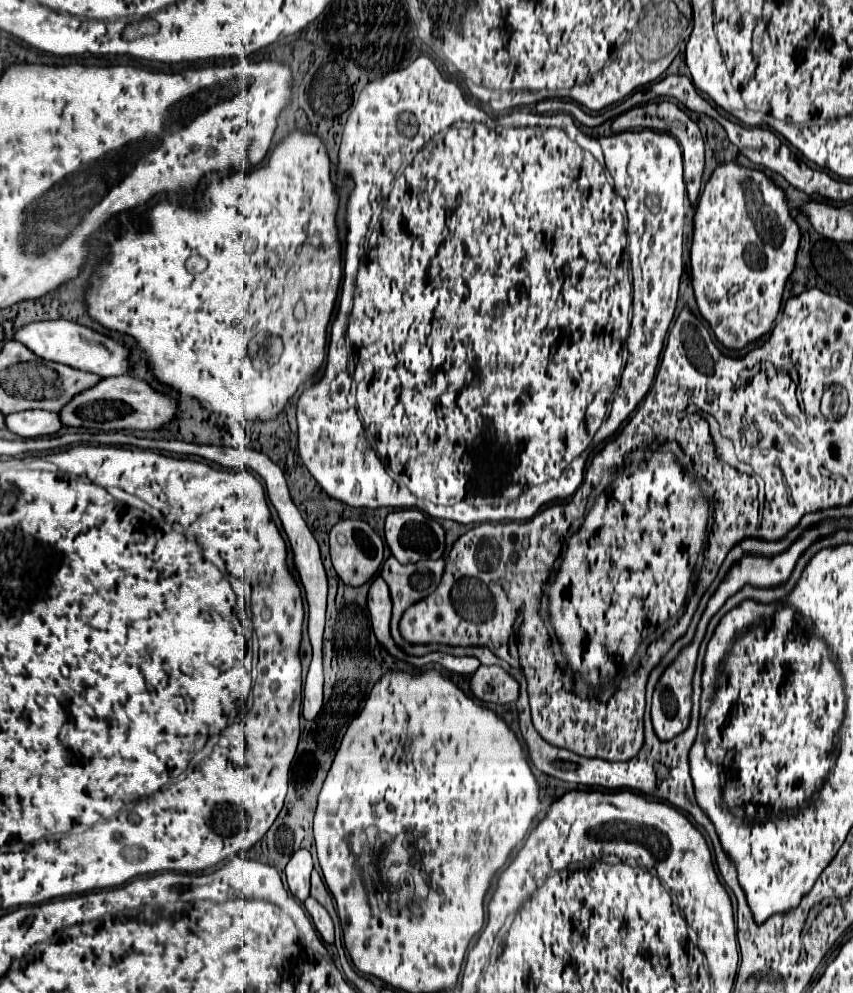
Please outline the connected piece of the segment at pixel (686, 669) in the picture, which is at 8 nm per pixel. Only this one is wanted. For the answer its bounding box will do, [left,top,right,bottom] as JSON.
[651,649,697,741]

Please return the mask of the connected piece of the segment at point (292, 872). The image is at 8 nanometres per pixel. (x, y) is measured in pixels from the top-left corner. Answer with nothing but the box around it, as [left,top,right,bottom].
[285,849,313,901]

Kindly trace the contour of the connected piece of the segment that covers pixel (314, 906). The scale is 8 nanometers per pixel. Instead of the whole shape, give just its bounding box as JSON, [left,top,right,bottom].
[303,897,333,943]

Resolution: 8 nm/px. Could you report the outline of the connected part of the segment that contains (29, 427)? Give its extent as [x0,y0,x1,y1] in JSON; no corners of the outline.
[5,411,63,437]

